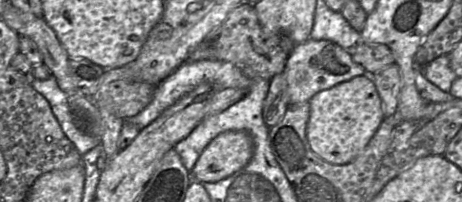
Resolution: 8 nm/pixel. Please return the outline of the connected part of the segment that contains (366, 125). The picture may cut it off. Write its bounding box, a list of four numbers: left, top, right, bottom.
[307,75,385,164]

